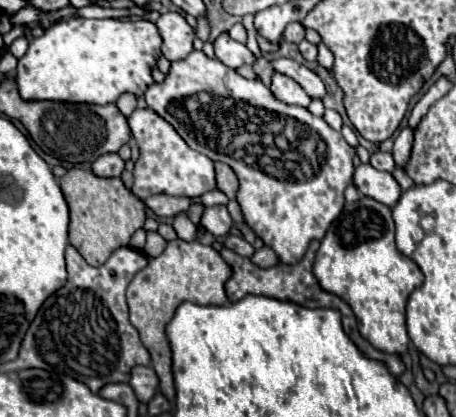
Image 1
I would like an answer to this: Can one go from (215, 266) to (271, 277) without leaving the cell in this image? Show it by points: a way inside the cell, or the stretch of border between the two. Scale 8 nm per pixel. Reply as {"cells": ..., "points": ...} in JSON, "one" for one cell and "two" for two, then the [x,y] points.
{"cells":"two","points":[[220,253],[226,264],[229,264],[230,268],[232,268],[232,276],[230,276],[225,285],[227,301]]}

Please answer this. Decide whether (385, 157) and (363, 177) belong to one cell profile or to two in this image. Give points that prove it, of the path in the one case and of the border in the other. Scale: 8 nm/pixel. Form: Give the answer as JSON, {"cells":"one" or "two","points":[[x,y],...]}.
{"cells":"two","points":[[369,163],[374,168],[376,168],[376,170],[383,170],[384,172],[392,173]]}

